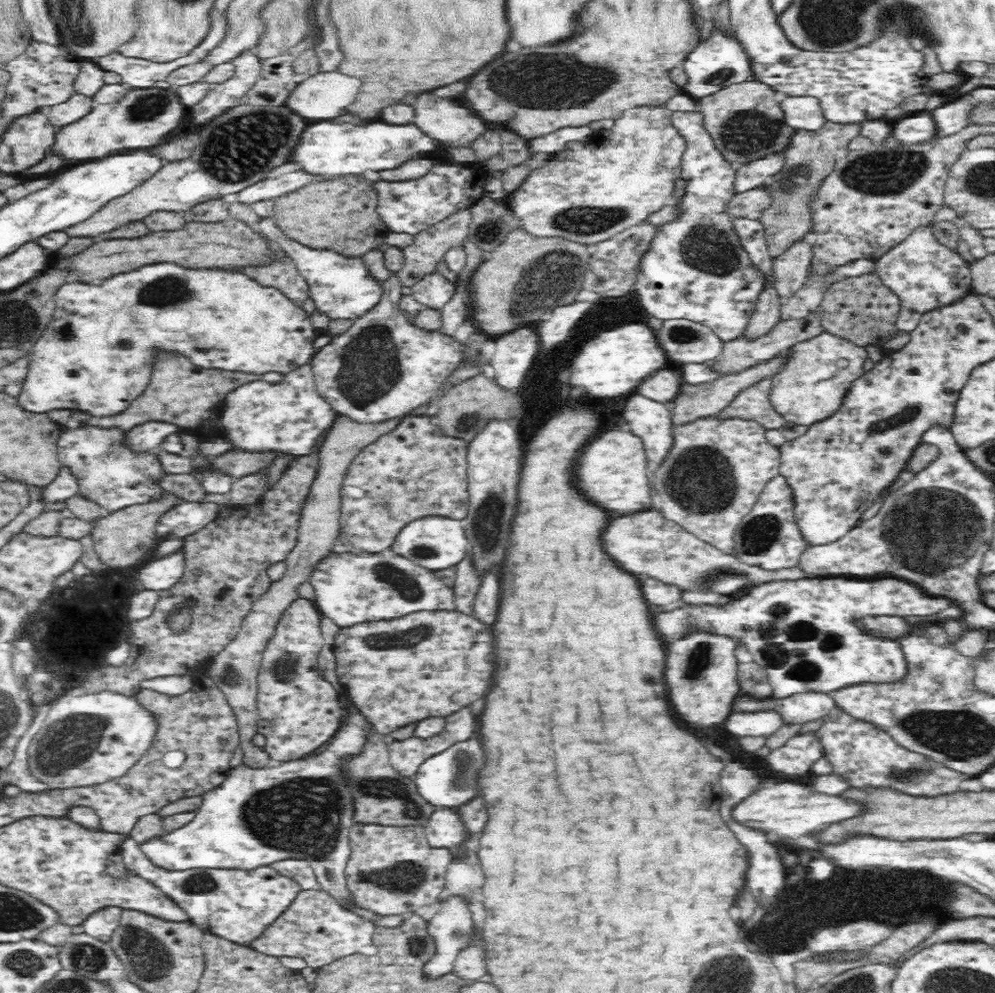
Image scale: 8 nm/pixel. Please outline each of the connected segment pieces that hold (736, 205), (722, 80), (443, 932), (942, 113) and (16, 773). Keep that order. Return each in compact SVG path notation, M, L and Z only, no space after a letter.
M756 187L747 192L737 193L728 206L733 218L751 218L759 220L762 212L774 203L773 194L768 188Z
M711 34L704 42L699 42L684 60L684 72L688 76L688 82L682 86L682 90L692 98L710 96L722 88L752 76L750 60L744 52L744 47L740 46L734 38L728 38L724 34Z
M459 896L440 902L440 911L429 922L429 933L437 944L437 952L429 963L425 973L437 977L453 970L453 962L471 937L471 928L475 922L467 901Z
M954 102L942 108L936 108L930 112L935 126L935 133L932 138L946 138L952 134L960 132L966 124L966 114L972 106L966 102Z
M19 740L15 745L14 760L7 766L5 780L7 784L17 786L21 792L48 792L53 789L44 782L37 780L30 772L28 764L31 742Z

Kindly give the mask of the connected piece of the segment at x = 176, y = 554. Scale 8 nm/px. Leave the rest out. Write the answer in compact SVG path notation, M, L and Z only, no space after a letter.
M183 549L175 550L166 556L151 558L142 570L138 570L138 580L146 590L168 590L182 578L184 569Z

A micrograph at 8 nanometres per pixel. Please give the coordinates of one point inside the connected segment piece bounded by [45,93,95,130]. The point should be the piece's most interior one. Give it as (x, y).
(71, 111)

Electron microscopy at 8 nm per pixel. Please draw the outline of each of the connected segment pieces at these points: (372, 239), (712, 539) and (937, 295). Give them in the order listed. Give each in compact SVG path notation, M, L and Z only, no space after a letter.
M359 175L347 178L348 182L342 182L342 180L340 178L334 180L318 179L316 182L296 190L296 192L290 192L282 198L274 199L272 217L280 233L308 248L332 250L351 259L361 257L366 252L383 249L382 242L390 231L377 212L379 199L374 182L365 180Z
M708 417L700 420L694 420L690 424L682 424L682 426L671 428L671 446L668 452L663 456L663 459L658 465L653 465L656 472L654 476L649 478L650 484L652 484L652 492L658 496L657 507L659 511L664 515L664 518L674 521L679 525L682 525L690 534L696 535L700 540L710 543L712 546L720 549L720 551L733 554L733 532L739 525L739 522L752 510L754 504L758 500L758 496L764 490L766 484L770 482L775 476L779 475L779 468L781 464L781 452L779 448L771 446L765 437L765 428L762 428L760 424L754 421L747 421L742 419L728 419L720 420L719 418Z
M930 226L912 232L909 238L878 258L874 268L883 284L898 296L903 310L921 316L959 304L969 295L975 294L968 262L957 252L940 244Z

